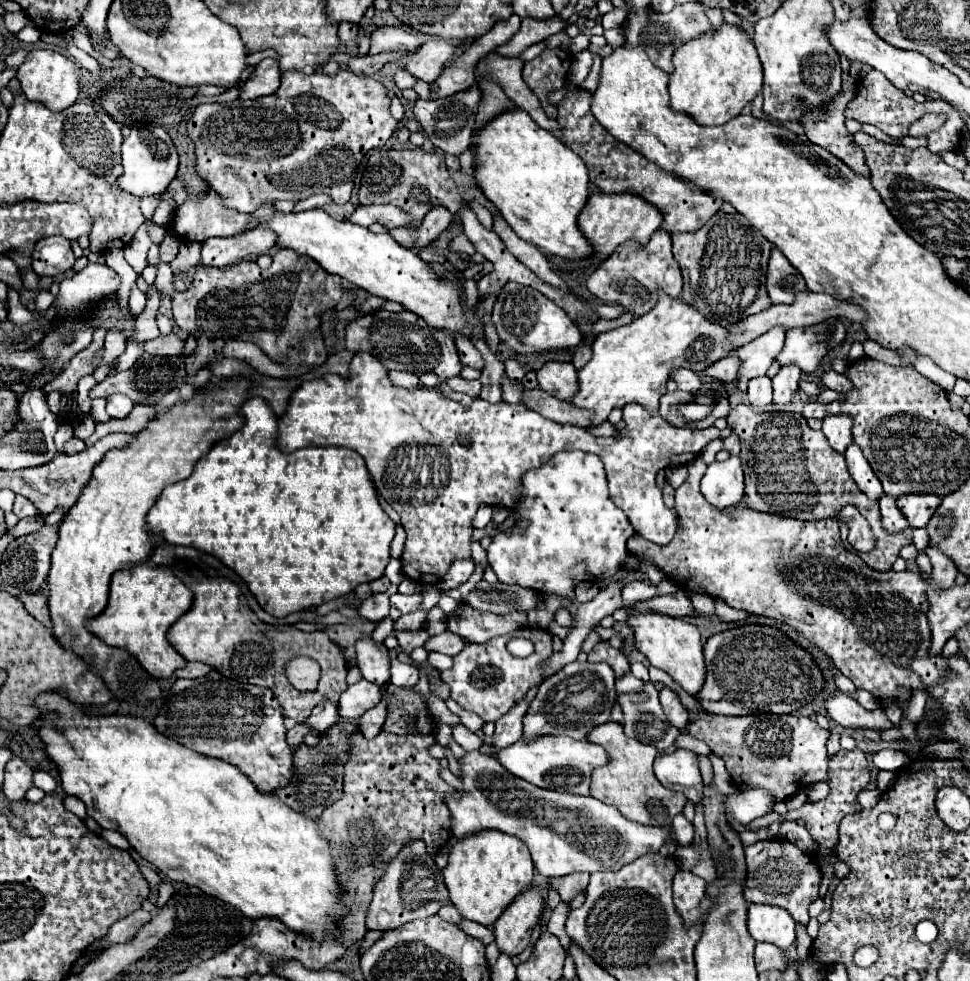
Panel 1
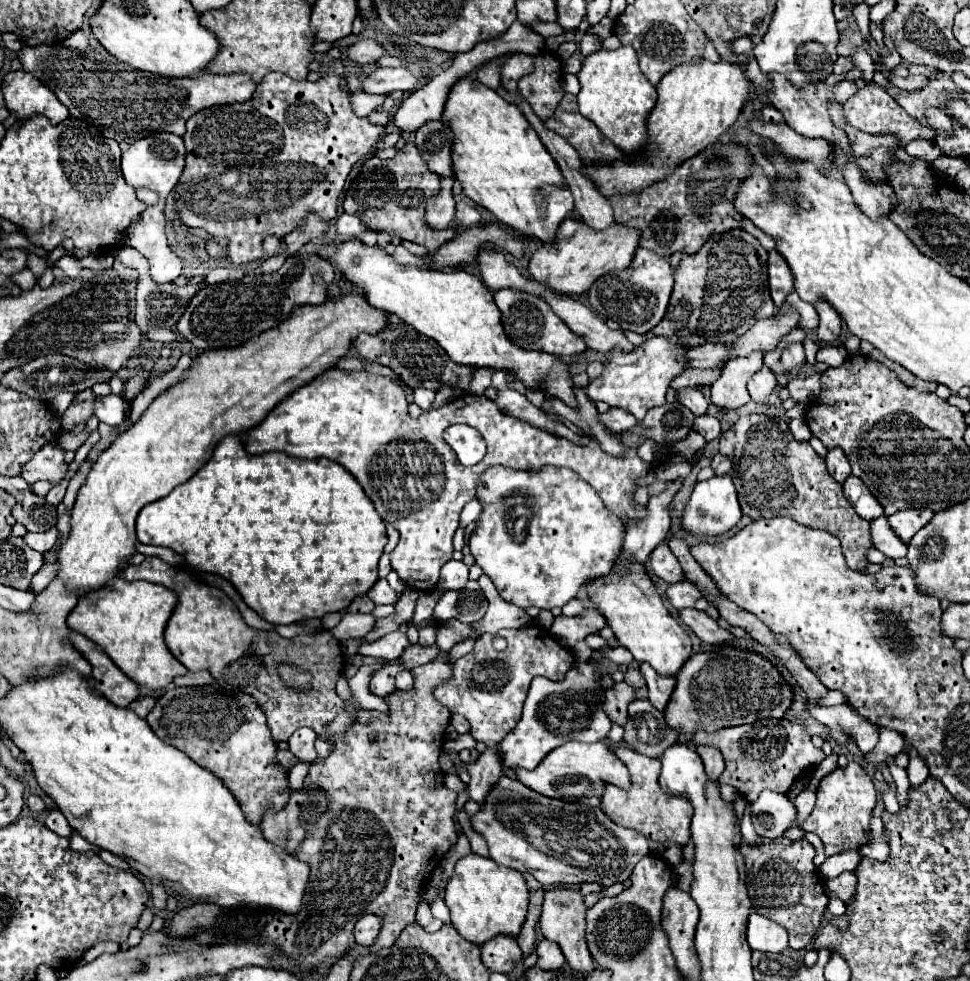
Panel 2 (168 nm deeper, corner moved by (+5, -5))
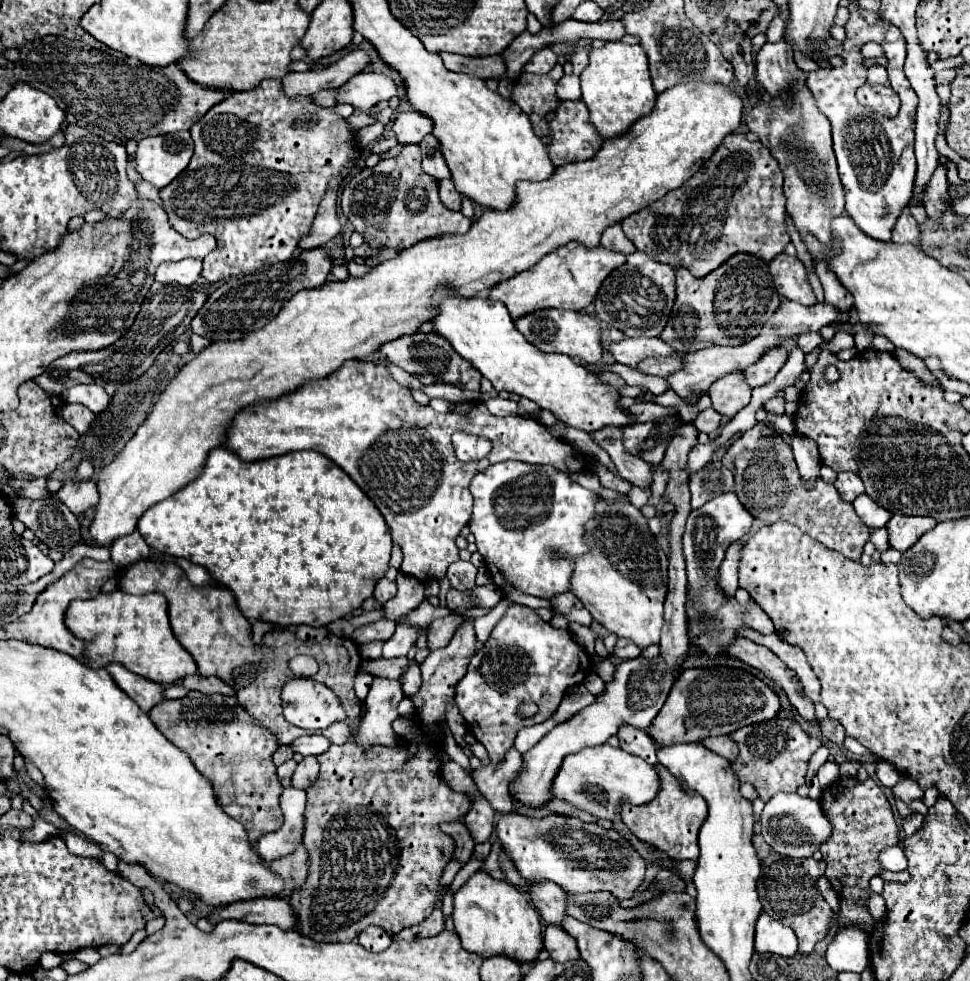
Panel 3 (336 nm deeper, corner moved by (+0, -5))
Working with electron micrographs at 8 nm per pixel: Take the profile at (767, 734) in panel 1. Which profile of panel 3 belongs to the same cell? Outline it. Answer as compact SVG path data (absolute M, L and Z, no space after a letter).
M774 717L762 723L742 727L734 731L730 737L740 745L740 755L732 763L732 771L742 783L744 781L752 783L760 799L764 801L772 799L780 791L794 793L800 785L804 785L808 759L822 745L820 739L806 735L796 721L782 717Z

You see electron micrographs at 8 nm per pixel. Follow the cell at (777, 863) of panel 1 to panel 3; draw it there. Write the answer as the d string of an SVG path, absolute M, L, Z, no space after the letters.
M754 835L754 847L756 853L762 861L762 875L758 879L758 893L764 911L778 919L780 923L786 923L788 927L794 929L798 943L800 943L800 953L812 953L814 945L822 941L828 933L828 923L832 919L832 909L824 901L824 897L818 891L816 881L824 875L826 863L816 861L816 859L786 859L778 855L768 843L764 843L762 835Z

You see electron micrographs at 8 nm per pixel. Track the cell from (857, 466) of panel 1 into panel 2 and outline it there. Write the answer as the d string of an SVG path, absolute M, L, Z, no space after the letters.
M849 475L845 479L845 483L843 483L843 489L845 489L845 497L849 499L853 509L863 519L873 521L873 519L877 519L883 513L883 507L877 503L877 499L871 495L871 491L865 487L865 483L859 477Z

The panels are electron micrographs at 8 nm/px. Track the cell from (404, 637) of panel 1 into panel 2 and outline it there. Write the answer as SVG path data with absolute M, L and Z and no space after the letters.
M399 661L387 663L385 667L377 669L377 671L371 675L369 689L371 689L375 695L379 695L379 697L385 697L385 695L393 693L393 691L395 691L393 679L395 679L395 675L397 675L399 671L403 671L403 669L405 669L405 667L403 667Z

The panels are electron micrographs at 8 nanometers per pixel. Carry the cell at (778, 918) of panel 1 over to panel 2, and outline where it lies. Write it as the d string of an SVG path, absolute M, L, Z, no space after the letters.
M751 911L747 925L747 941L751 949L763 953L781 953L787 949L787 931L779 923Z

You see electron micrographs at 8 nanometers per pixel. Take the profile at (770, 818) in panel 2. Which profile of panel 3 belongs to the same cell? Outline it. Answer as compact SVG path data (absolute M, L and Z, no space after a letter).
M778 793L774 795L762 815L760 815L760 825L762 825L762 837L764 841L780 855L784 857L794 857L794 859L804 859L812 857L818 847L828 841L832 835L832 823L822 811L822 805L818 799L810 797L800 797L798 793Z

